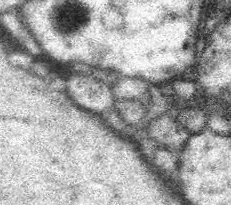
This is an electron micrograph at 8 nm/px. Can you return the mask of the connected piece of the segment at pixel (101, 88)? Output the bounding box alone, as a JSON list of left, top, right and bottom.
[65,73,115,113]

